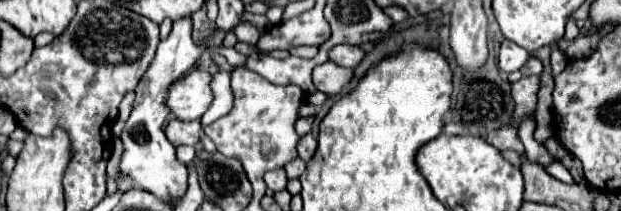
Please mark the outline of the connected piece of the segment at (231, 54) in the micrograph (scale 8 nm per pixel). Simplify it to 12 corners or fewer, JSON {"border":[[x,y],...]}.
{"border":[[212,48],[234,67],[244,66],[247,56],[234,48]]}

